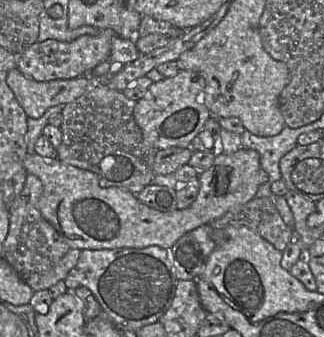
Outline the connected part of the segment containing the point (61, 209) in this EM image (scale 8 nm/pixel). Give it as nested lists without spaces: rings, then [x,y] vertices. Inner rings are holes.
[[[241,148],[234,153],[223,153],[215,156],[211,167],[199,174],[200,189],[191,206],[162,212],[140,202],[131,191],[121,187],[101,187],[98,176],[91,171],[83,170],[67,164],[56,157],[46,158],[37,153],[26,155],[23,161],[27,174],[37,176],[43,184],[43,192],[39,199],[39,210],[57,231],[59,236],[72,248],[82,250],[145,248],[160,246],[170,249],[185,233],[206,225],[222,217],[233,207],[247,203],[256,197],[258,171],[261,169],[259,153],[252,149]]]

